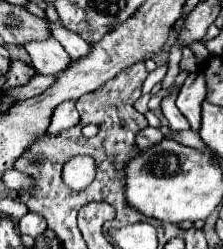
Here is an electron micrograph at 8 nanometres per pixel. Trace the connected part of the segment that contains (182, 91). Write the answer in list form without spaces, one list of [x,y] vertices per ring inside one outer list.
[[[191,72],[185,78],[185,82],[181,84],[181,88],[179,88],[179,94],[177,94],[175,104],[181,110],[181,114],[189,120],[191,130],[199,130],[197,112],[201,110],[201,104],[205,100],[205,94],[207,94],[205,78],[203,78],[203,74],[197,74],[197,72]]]

